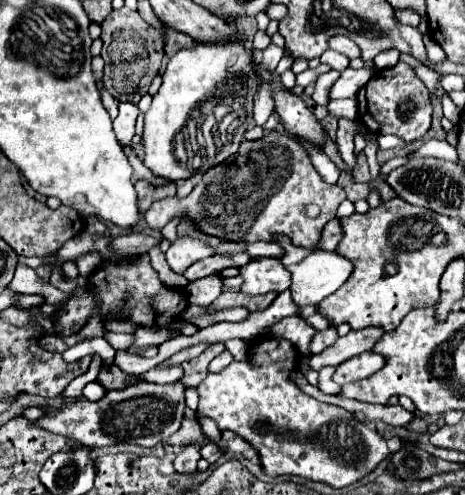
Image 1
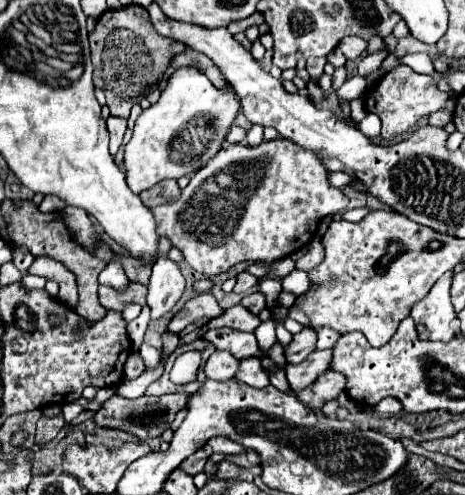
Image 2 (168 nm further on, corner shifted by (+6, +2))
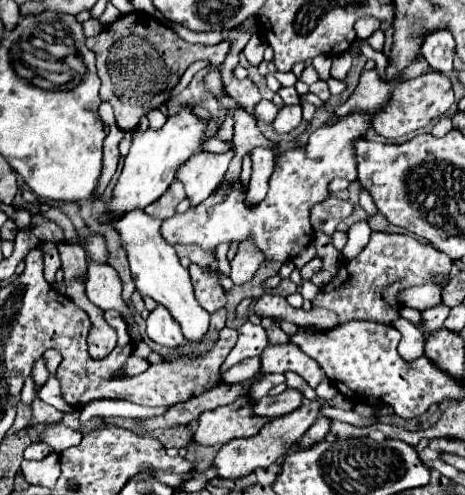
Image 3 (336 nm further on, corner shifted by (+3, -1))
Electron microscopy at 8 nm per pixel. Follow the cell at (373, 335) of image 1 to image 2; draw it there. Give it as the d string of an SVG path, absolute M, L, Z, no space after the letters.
M330 348L328 350L320 350L320 352L312 352L310 358L306 358L306 362L300 362L298 366L286 366L284 372L288 374L288 384L290 384L290 392L298 394L304 388L312 386L314 380L326 372L326 362L330 362Z

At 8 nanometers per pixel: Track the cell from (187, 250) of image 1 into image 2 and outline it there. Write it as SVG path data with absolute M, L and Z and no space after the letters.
M162 256L152 268L152 278L146 296L146 304L152 312L152 320L160 320L172 312L172 308L176 306L176 302L184 292L184 286L186 282L182 278L178 264Z

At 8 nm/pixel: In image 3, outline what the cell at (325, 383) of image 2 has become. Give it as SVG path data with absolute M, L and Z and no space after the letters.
M337 393L335 397L331 399L313 399L313 401L307 401L303 403L299 409L295 409L293 413L287 413L285 417L277 417L273 421L269 421L255 437L247 437L247 439L231 439L227 441L219 453L215 455L213 459L213 465L217 467L217 475L219 477L229 477L229 479L237 479L237 477L243 477L243 475L249 475L251 471L255 471L257 467L269 467L271 463L275 463L279 457L283 457L289 449L291 443L295 443L297 439L301 439L307 429L315 423L317 415L321 413L321 407L323 403L331 405L331 407L337 407L337 409L345 409L345 411L351 411L353 409L353 403L347 401L345 395Z

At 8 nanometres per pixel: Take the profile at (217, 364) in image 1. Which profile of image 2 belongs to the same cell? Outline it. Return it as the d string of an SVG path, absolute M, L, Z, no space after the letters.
M214 352L204 366L206 376L210 380L230 380L236 376L238 368L240 368L240 360L234 358L230 352Z

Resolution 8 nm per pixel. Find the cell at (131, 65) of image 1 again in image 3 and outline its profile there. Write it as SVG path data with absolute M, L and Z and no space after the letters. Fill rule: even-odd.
M131 11L107 25L99 35L85 41L87 47L97 55L101 99L111 103L111 107L115 109L115 121L121 129L133 131L141 115L161 107L167 101L171 87L179 81L179 77L191 63L209 61L211 65L221 65L229 51L227 41L221 41L215 47L207 47L191 45L177 37L177 45L173 45L173 35L175 33L159 19L153 19L151 15L141 11ZM129 93L153 93L153 97L149 97L149 101L129 101Z

